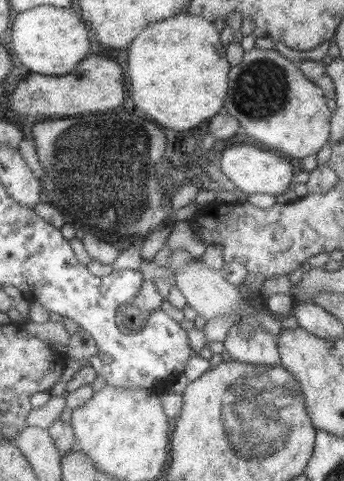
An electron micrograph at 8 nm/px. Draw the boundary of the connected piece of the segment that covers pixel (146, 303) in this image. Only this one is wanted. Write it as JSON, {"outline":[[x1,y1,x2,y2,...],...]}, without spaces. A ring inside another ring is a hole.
{"outline":[[150,279,144,282,141,293,129,305,134,307,130,311,130,317,136,317,136,319,128,319,126,321,128,327,132,325,132,329,142,329,149,323,148,318,150,315,164,305,164,297,158,291,158,287,156,287,153,279],[136,309,138,309,138,315,136,315]]}

